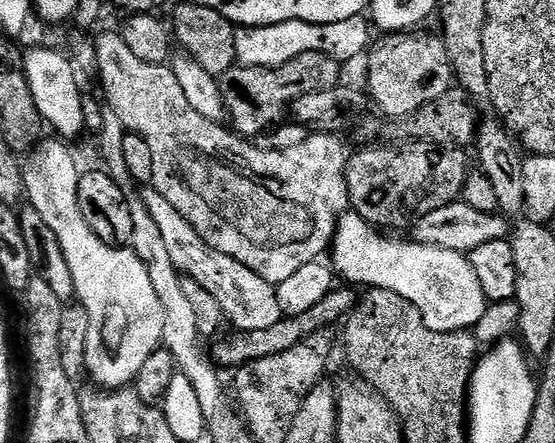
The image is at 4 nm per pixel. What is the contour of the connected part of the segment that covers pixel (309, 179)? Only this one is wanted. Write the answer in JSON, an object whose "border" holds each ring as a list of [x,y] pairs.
{"border":[[[119,32],[104,33],[100,38],[95,38],[94,44],[96,46],[95,72],[100,73],[100,81],[104,84],[104,93],[108,96],[108,99],[106,98],[107,108],[116,113],[118,119],[122,119],[127,132],[137,133],[142,135],[142,139],[146,139],[150,151],[154,151],[152,185],[166,197],[171,206],[175,207],[189,221],[190,226],[194,227],[194,231],[210,247],[214,248],[215,251],[222,252],[223,255],[236,259],[238,263],[245,264],[246,267],[250,267],[250,271],[254,271],[254,275],[266,279],[275,286],[281,285],[286,279],[290,279],[290,275],[294,275],[294,271],[306,267],[312,261],[323,258],[323,253],[325,256],[329,252],[332,238],[336,235],[336,227],[350,205],[348,184],[346,183],[350,149],[344,146],[345,138],[343,136],[334,133],[313,133],[304,140],[303,145],[290,147],[290,151],[282,151],[281,153],[262,151],[257,149],[251,140],[237,135],[231,128],[225,127],[221,122],[202,119],[202,115],[198,115],[198,111],[194,111],[194,107],[190,107],[190,103],[186,100],[186,94],[182,92],[182,86],[178,83],[178,79],[174,79],[172,68],[168,65],[145,63],[143,59],[138,59],[138,55],[134,55],[134,51],[130,51],[130,47],[126,47],[124,38]]]}

